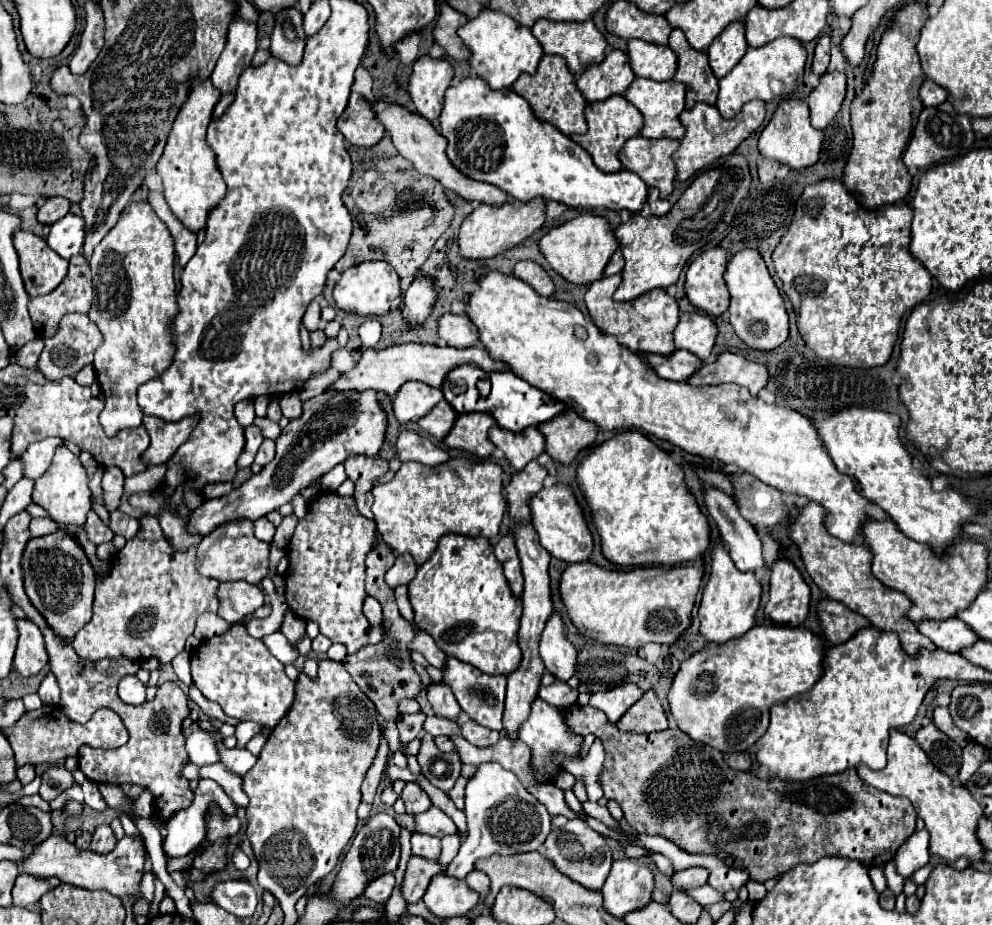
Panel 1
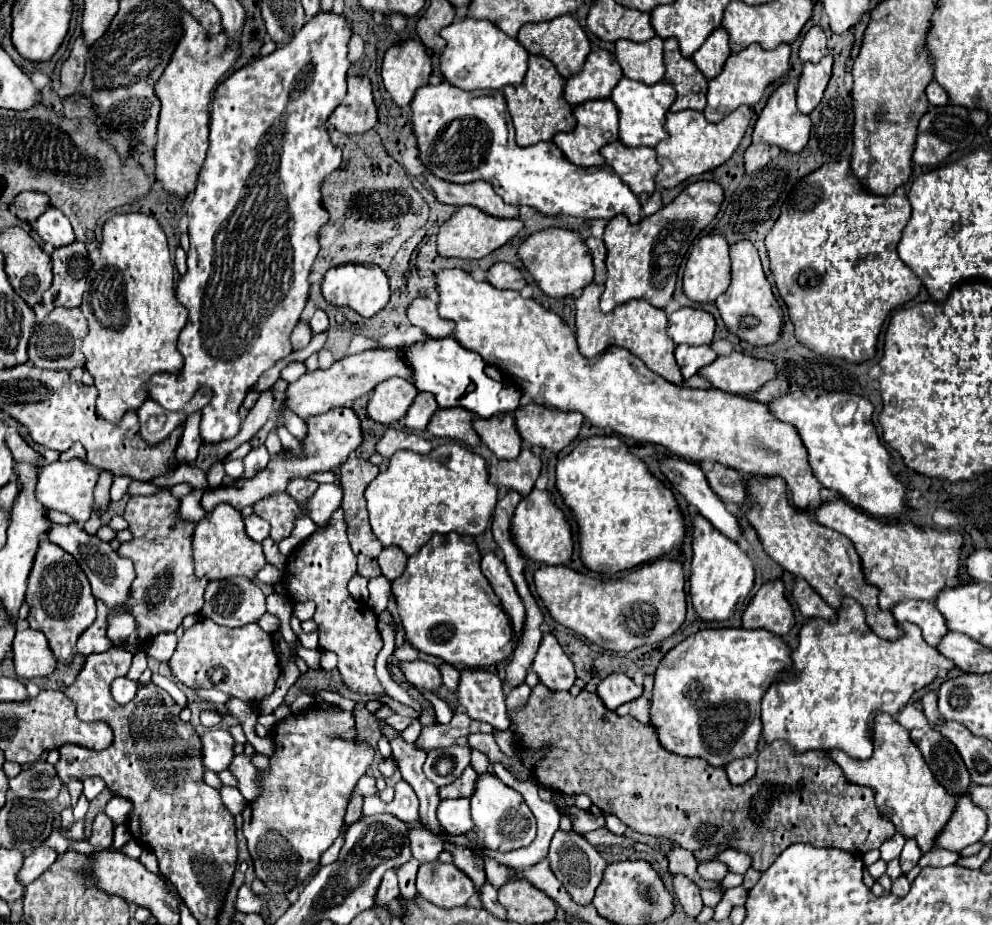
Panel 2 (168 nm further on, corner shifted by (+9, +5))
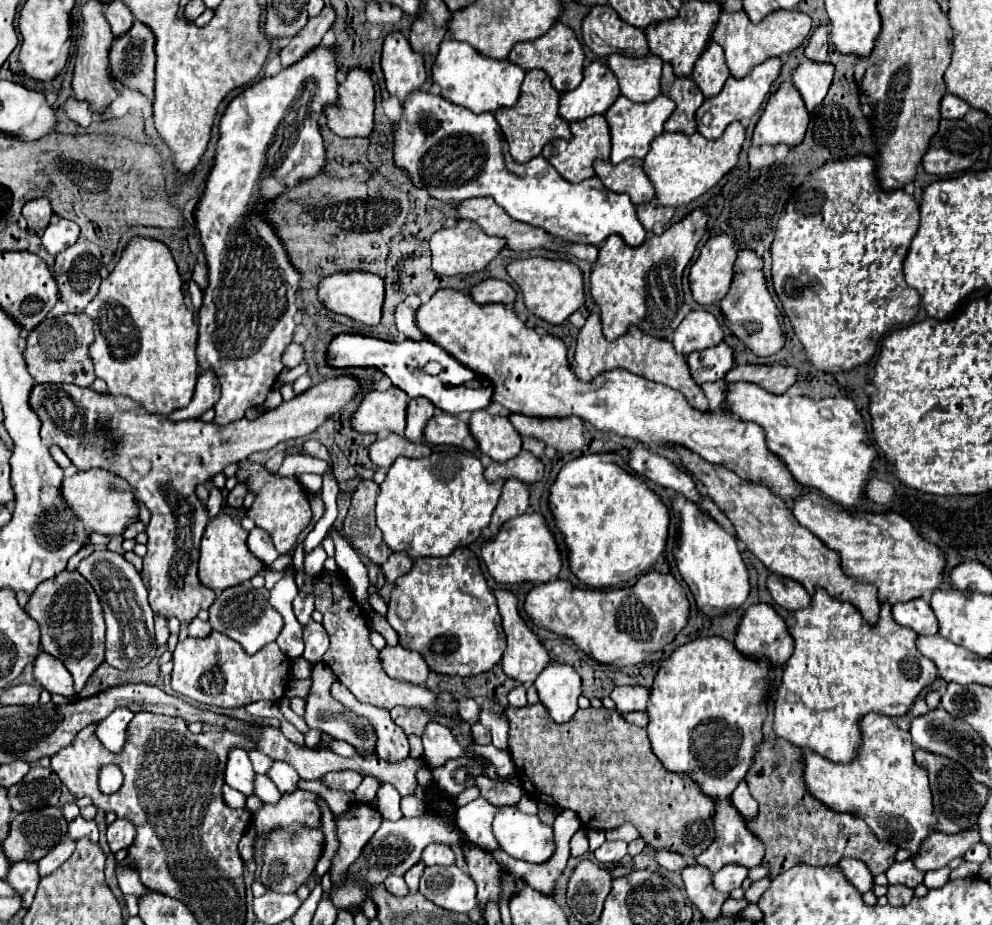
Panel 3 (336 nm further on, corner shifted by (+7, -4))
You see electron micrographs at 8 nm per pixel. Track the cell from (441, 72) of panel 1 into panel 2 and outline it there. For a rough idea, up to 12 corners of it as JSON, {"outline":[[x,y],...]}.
{"outline":[[420,40],[384,54],[382,80],[400,108],[428,84],[432,64]]}

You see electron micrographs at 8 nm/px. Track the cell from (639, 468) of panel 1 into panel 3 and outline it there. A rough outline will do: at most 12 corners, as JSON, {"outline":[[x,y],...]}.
{"outline":[[600,453],[550,487],[572,573],[590,587],[642,575],[670,513]]}

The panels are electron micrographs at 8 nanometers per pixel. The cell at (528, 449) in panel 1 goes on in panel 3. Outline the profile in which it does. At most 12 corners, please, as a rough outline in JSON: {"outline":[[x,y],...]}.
{"outline":[[470,417],[480,451],[500,463],[516,457],[522,439],[508,417]]}

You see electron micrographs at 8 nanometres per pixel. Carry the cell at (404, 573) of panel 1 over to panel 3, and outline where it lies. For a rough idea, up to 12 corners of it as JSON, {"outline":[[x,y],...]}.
{"outline":[[392,553],[380,569],[388,583],[412,569],[406,553]]}

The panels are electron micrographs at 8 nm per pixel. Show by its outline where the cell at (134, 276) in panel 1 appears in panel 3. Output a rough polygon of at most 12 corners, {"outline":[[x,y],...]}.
{"outline":[[132,237],[86,315],[110,395],[192,399],[194,313],[170,249]]}

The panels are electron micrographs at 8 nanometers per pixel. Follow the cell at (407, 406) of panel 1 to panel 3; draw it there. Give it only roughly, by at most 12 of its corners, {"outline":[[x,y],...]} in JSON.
{"outline":[[370,391],[352,415],[362,433],[402,433],[408,395]]}

